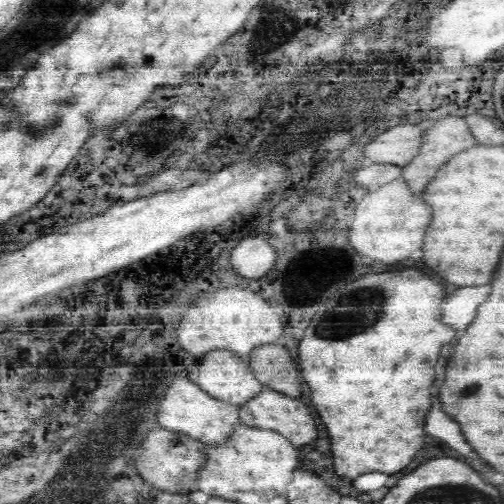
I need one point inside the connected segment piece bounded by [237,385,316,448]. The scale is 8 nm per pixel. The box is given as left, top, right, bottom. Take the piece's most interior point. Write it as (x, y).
(269, 407)

